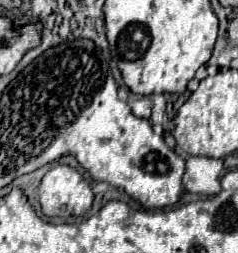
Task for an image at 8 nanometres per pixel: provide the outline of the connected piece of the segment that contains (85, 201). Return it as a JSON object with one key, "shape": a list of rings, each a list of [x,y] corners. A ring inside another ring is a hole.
{"shape":[[[57,165],[39,185],[39,203],[47,217],[79,217],[91,209],[93,191],[73,167]]]}

